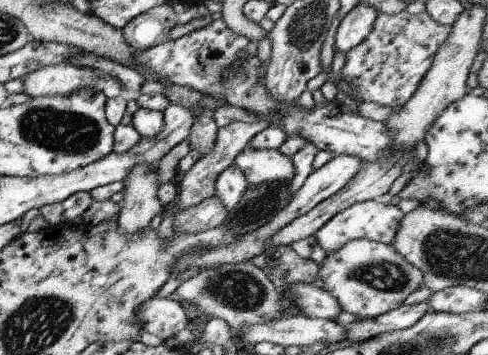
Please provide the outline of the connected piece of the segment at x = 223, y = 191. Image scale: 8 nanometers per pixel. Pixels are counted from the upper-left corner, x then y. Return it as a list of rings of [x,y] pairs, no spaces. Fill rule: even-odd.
[[[231,164],[219,172],[215,178],[213,194],[229,211],[240,200],[247,184],[243,172],[236,165]]]

